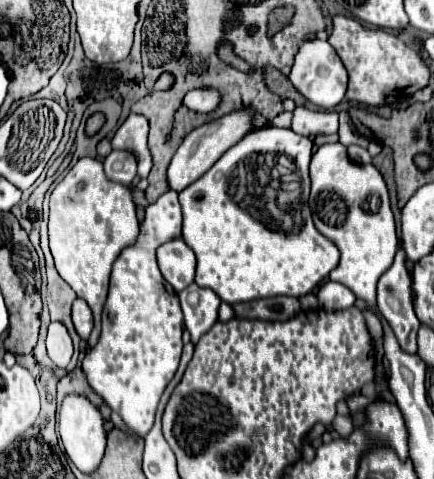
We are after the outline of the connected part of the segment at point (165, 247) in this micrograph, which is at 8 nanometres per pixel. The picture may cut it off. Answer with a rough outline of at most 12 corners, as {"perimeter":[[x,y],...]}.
{"perimeter":[[181,238],[157,248],[163,278],[179,292],[193,282],[195,254]]}

